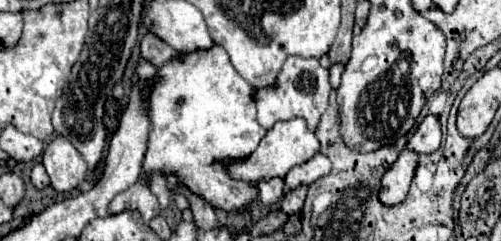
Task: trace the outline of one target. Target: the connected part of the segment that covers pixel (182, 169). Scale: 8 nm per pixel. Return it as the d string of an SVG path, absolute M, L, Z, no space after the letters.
M218 45L210 51L184 53L164 63L158 75L162 81L154 87L150 99L152 131L142 179L148 181L160 207L170 207L174 191L168 187L168 175L174 175L180 185L208 201L214 209L226 213L248 211L248 205L258 201L258 187L230 177L226 161L250 157L266 135L256 121L254 89L238 75L228 53Z

